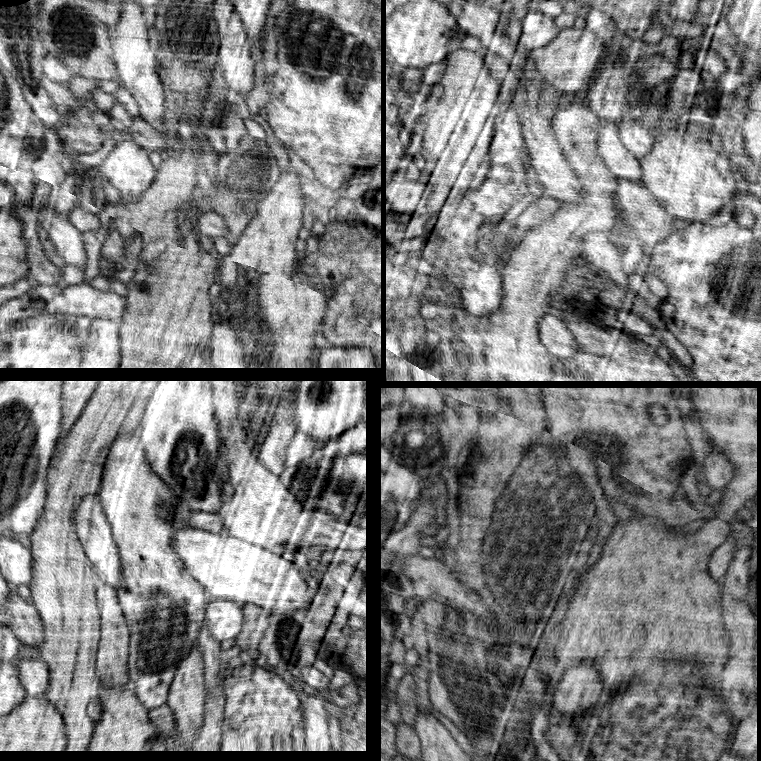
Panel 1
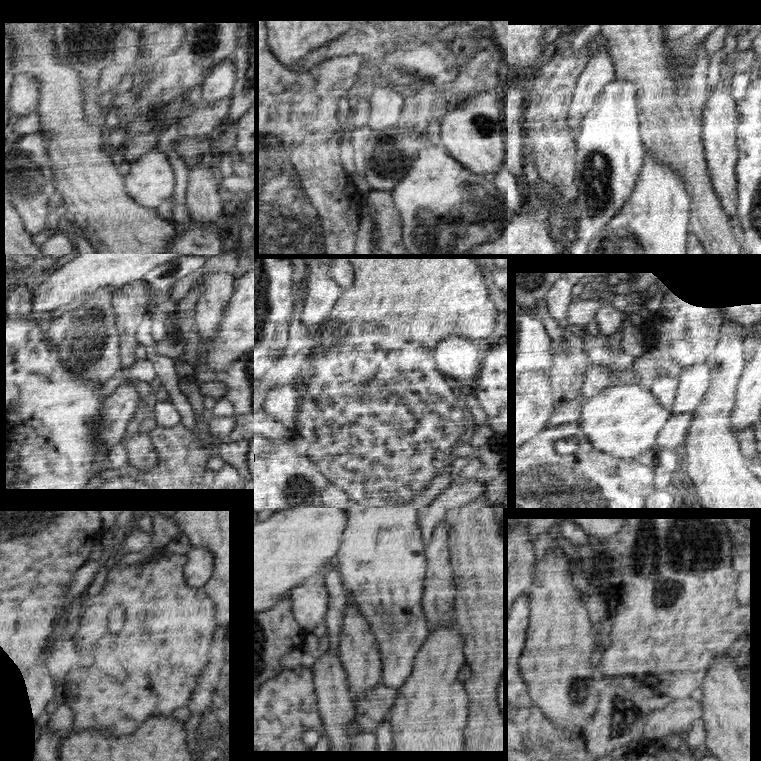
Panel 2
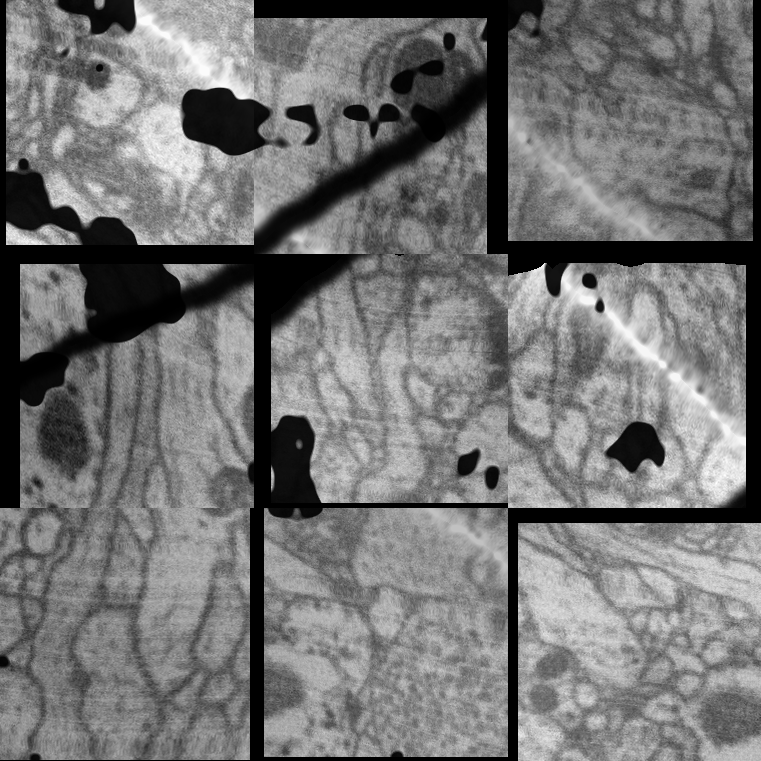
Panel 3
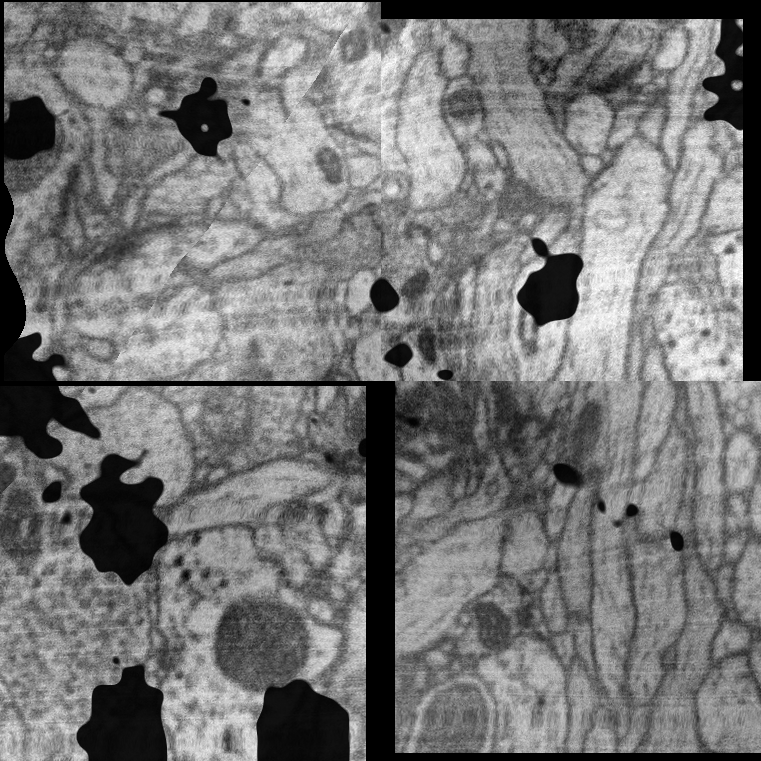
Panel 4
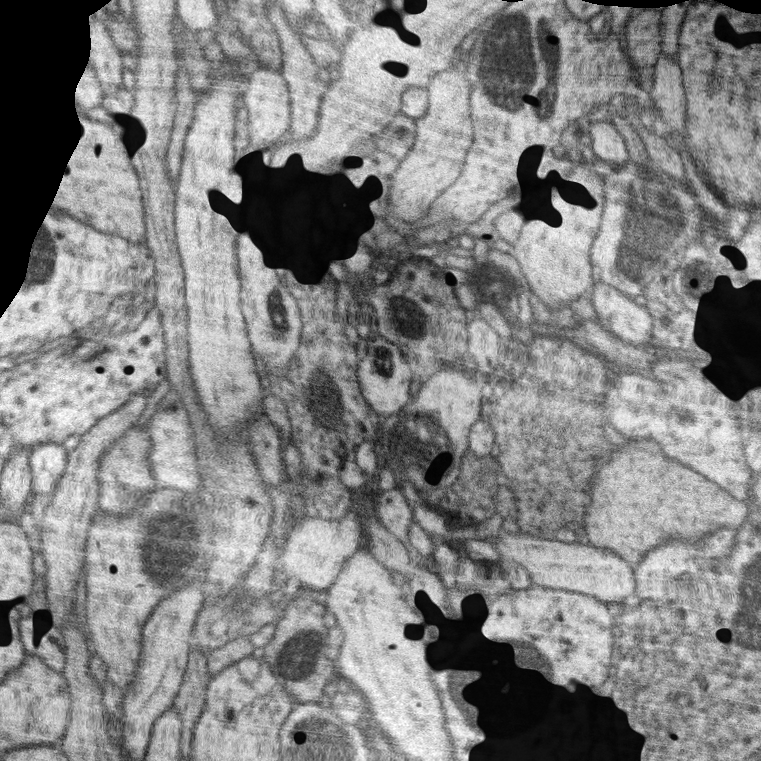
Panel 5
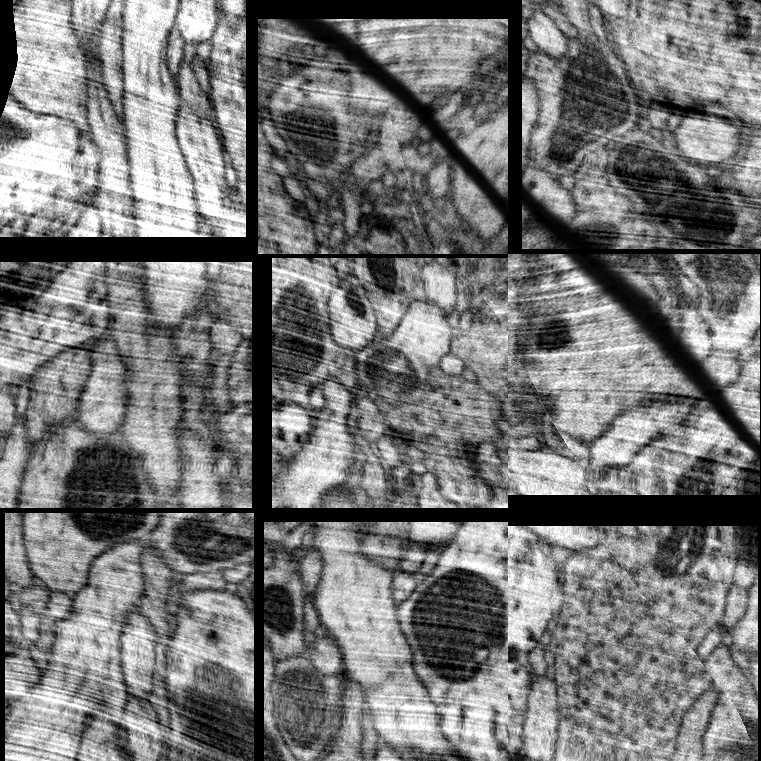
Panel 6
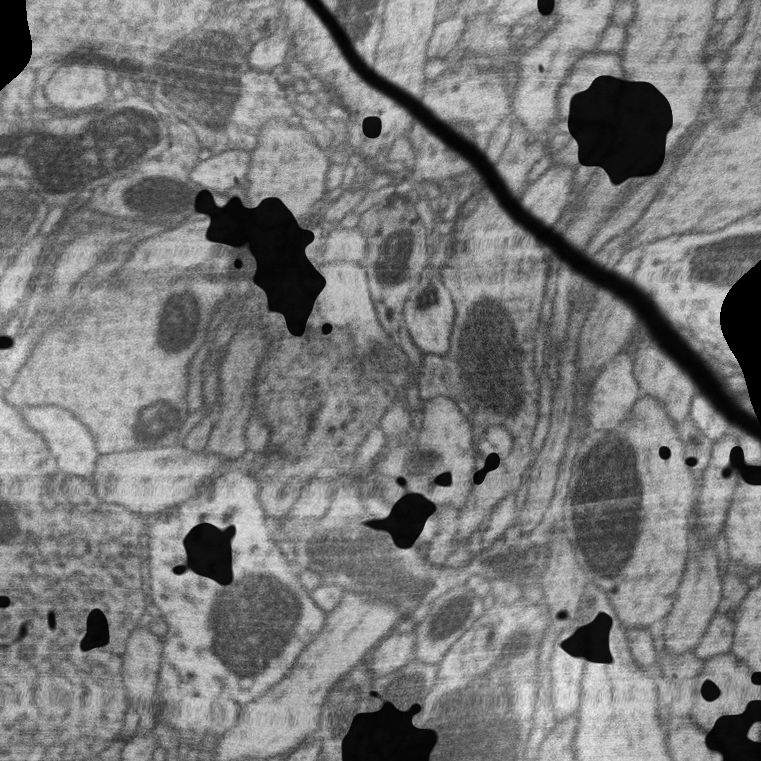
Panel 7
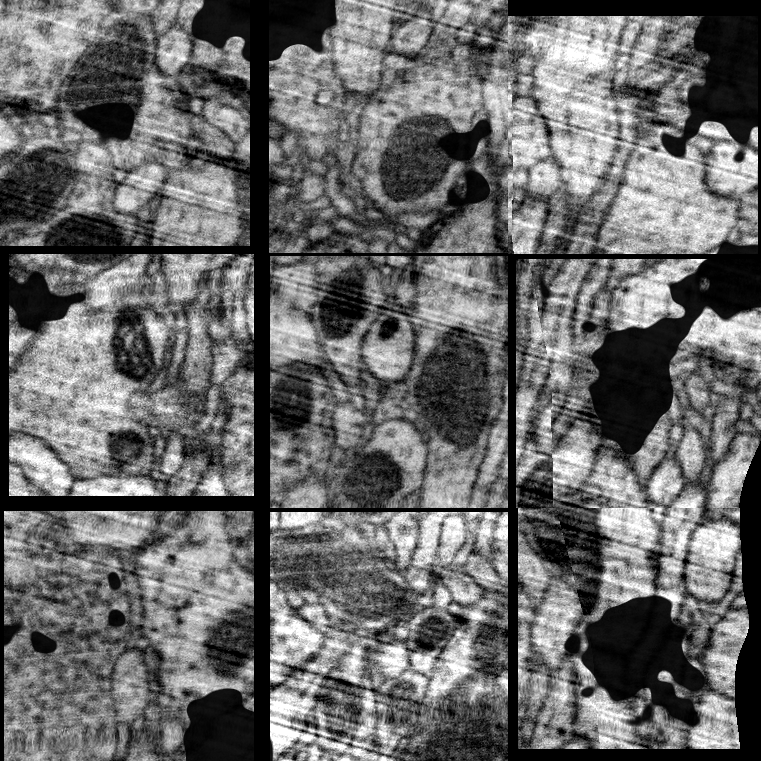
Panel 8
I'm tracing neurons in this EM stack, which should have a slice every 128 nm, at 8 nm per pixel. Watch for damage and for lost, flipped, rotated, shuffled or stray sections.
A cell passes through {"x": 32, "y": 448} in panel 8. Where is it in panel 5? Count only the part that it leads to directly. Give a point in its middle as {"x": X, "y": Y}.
{"x": 652, "y": 576}

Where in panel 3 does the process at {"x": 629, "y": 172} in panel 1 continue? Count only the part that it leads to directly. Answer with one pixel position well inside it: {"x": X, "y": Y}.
{"x": 422, "y": 391}

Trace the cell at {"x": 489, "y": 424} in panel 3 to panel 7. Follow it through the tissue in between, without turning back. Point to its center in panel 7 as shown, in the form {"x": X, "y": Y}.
{"x": 78, "y": 88}

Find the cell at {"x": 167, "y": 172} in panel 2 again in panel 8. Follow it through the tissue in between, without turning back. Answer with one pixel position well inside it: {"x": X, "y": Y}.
{"x": 524, "y": 140}

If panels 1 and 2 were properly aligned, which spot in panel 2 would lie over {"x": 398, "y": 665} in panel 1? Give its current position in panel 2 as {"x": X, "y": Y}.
{"x": 149, "y": 363}

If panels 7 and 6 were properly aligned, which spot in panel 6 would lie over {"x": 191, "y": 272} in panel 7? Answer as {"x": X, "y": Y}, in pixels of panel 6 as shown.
{"x": 559, "y": 269}

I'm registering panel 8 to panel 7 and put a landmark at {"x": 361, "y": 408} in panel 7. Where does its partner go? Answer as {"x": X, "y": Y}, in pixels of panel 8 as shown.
{"x": 319, "y": 438}

